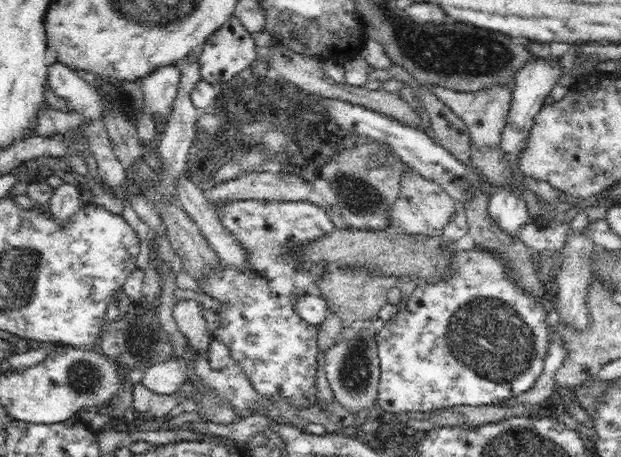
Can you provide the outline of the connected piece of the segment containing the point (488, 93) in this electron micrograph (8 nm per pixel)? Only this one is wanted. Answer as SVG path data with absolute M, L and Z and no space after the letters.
M497 83L489 89L481 89L481 91L475 91L475 93L471 93L471 91L453 91L453 89L445 89L445 87L427 87L427 85L421 85L421 89L431 91L443 105L447 105L465 123L467 131L471 131L475 147L489 149L489 147L499 147L501 145L503 129L507 125L511 103L513 103L513 91L515 91L513 85Z

